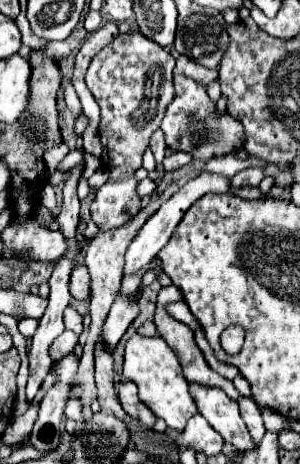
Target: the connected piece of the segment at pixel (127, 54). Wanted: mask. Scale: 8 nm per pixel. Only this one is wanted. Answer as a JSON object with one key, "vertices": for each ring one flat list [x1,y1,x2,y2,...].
{"vertices":[[140,31,116,35,116,41,96,53,90,61,86,85,100,105,98,131,104,145,101,160,110,171,108,181,98,189,90,205,92,219,102,231,124,225,140,211,140,197,136,195,138,179,134,177,134,171,142,165,150,135,160,127,164,111,172,101,172,71,174,57,152,39,142,37]]}

